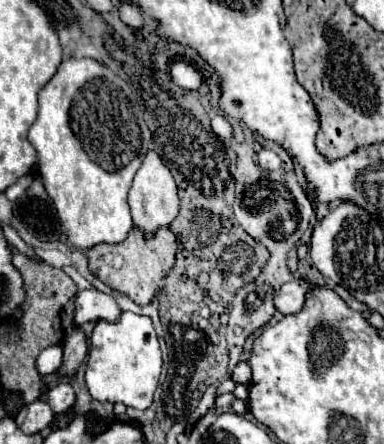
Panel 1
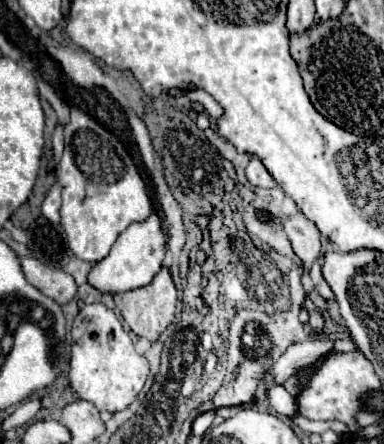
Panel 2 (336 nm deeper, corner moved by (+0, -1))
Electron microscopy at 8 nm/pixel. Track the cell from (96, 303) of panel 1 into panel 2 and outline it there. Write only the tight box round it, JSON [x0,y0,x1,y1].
[18,256,76,304]

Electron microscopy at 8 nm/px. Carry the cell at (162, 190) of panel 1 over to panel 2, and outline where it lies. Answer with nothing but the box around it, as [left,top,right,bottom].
[88,214,168,294]

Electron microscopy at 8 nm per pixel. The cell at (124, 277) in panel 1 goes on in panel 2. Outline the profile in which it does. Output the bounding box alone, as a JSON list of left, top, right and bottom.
[114,268,176,342]

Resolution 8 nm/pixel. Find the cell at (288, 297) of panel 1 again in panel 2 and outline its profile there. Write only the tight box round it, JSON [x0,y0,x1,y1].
[284,212,320,272]

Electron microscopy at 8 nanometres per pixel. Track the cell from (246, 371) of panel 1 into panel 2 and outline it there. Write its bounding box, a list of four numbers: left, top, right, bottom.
[272,332,334,384]

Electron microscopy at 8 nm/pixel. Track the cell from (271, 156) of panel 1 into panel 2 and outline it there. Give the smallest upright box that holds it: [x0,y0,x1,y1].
[246,156,278,188]

